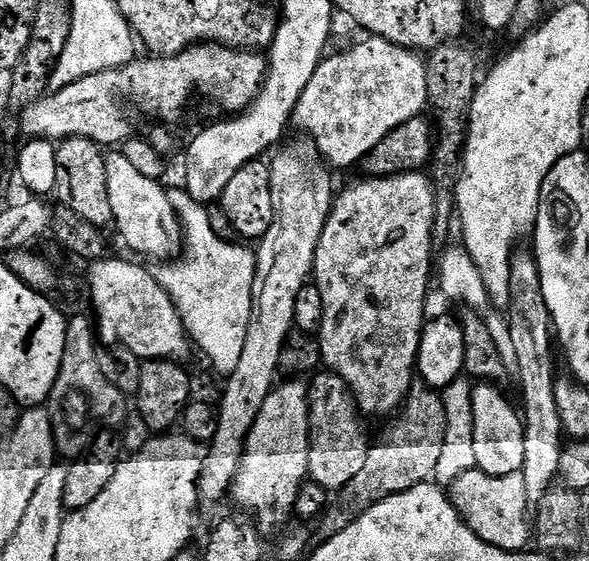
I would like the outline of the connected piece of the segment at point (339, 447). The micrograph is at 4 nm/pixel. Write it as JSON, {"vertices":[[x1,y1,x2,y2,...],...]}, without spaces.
{"vertices":[[320,370,311,377,308,390,308,475,311,483,325,490,345,488,366,466,370,441,360,425,361,413,345,380,334,372]]}

